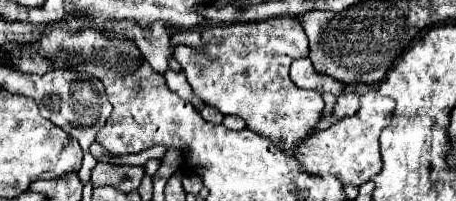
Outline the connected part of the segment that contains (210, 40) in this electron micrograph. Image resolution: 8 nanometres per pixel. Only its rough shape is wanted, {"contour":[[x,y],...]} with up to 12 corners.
{"contour":[[294,16],[174,46],[192,92],[288,152],[324,110]]}

